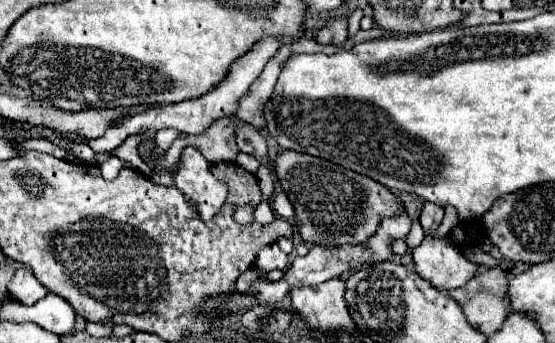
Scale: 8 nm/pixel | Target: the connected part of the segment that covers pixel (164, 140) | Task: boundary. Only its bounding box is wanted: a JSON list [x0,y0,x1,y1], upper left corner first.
[154,129,182,151]

